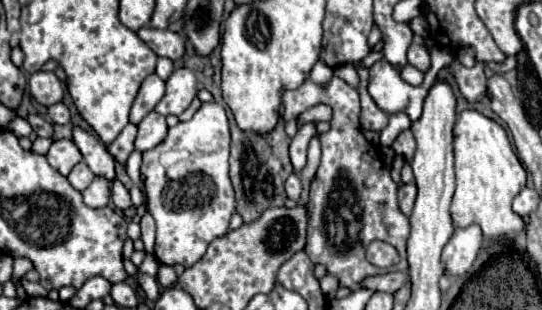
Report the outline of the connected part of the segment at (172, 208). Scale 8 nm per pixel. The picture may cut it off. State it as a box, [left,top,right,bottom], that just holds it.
[141,102,235,268]

